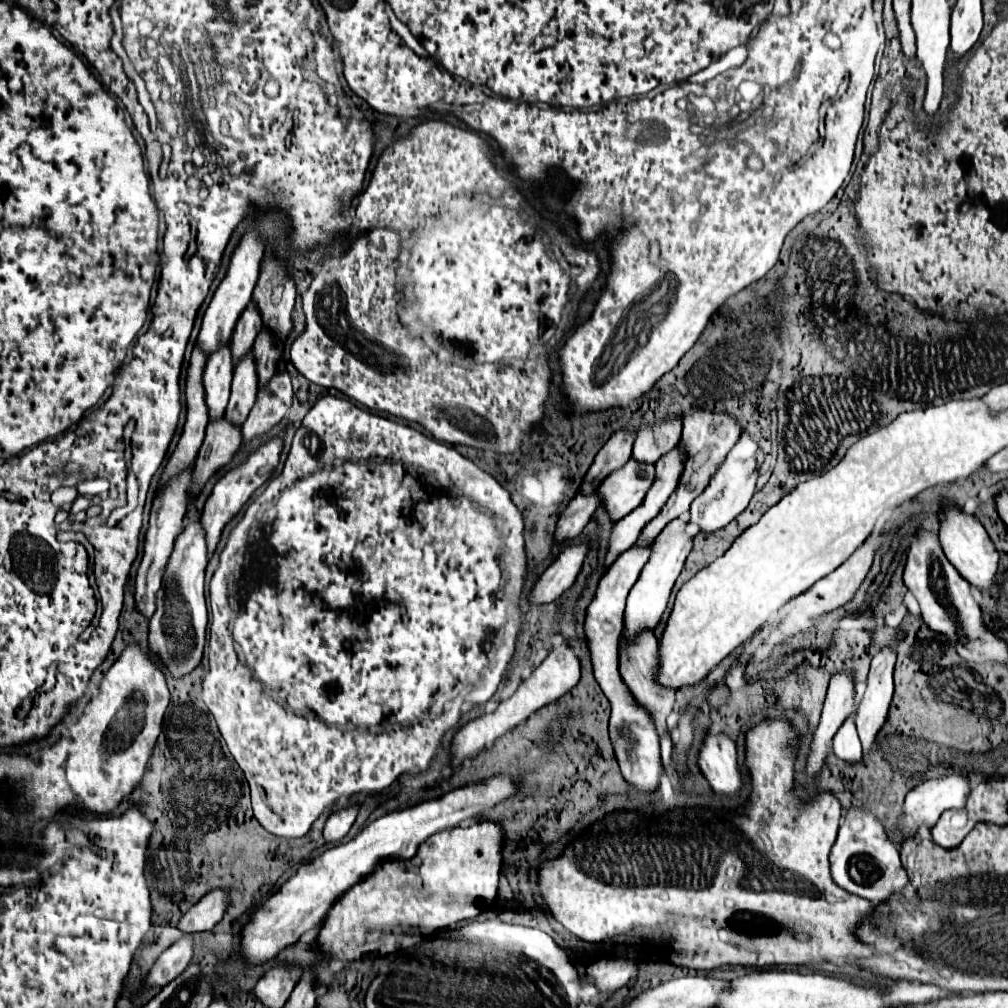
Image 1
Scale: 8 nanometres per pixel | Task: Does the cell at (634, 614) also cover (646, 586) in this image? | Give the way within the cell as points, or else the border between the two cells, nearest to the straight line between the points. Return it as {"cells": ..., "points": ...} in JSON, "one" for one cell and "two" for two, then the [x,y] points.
{"cells":"one","points":[[646,600]]}

